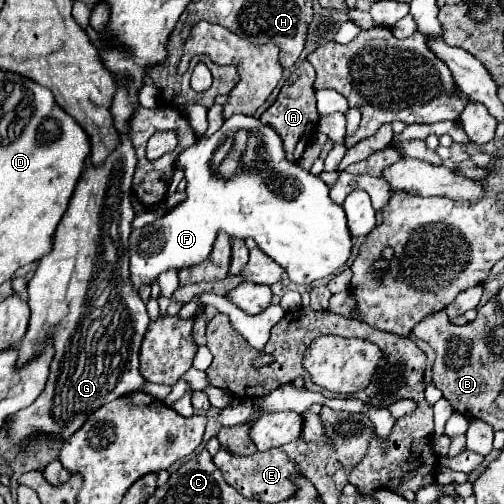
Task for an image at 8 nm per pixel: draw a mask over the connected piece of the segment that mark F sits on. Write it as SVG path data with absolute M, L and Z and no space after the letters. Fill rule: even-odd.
M246 115L230 117L212 137L198 137L192 147L184 149L176 159L176 167L184 169L188 199L160 217L152 227L134 229L130 235L130 271L136 291L144 283L152 285L166 269L192 267L204 261L212 251L218 231L240 239L252 237L296 285L332 277L350 259L352 235L344 209L328 197L328 185L320 177L286 161L280 137L272 127L264 127L260 119ZM238 131L254 133L260 139L256 159L242 163L234 177L222 177L212 167L212 157Z

